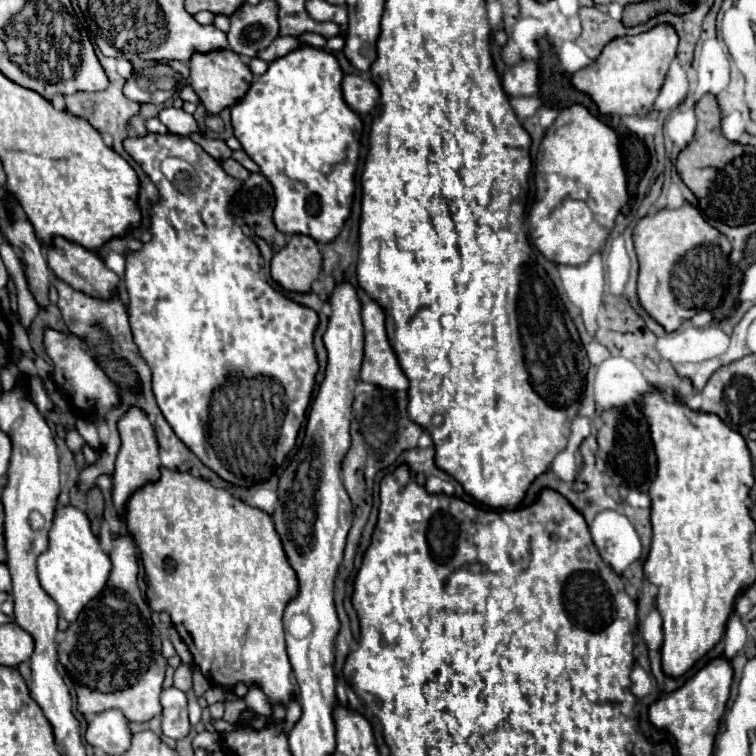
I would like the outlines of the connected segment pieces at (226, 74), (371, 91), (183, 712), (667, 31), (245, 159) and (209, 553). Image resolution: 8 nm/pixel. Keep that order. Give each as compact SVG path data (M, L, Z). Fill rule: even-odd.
M232 50L210 52L210 54L192 56L192 60L190 60L190 80L192 80L194 92L198 94L204 108L210 114L218 114L224 108L234 106L236 100L246 94L246 90L250 88L250 82L252 82L252 72L244 64L244 60Z
M344 74L342 92L344 92L346 102L352 106L352 110L356 110L360 114L372 112L374 106L378 104L378 96L380 96L378 86L372 80L362 78L358 74Z
M168 688L162 692L162 732L168 738L180 740L190 732L186 694L178 688Z
M656 26L634 38L612 40L600 54L600 58L570 76L570 82L580 92L588 94L604 116L642 116L650 112L658 92L664 84L670 62L676 58L678 36L672 26Z
M242 149L233 151L232 158L238 161L243 167L245 167L251 173L259 171L257 164L252 159L250 159L250 157Z
M162 468L158 484L146 484L146 488L140 488L128 500L124 520L142 552L150 608L170 614L174 628L186 642L194 664L206 680L230 690L240 682L248 688L256 686L272 708L288 704L296 684L286 654L282 614L286 604L298 594L300 582L286 558L272 518L234 498L230 492L212 488L202 478L194 478L190 472Z

